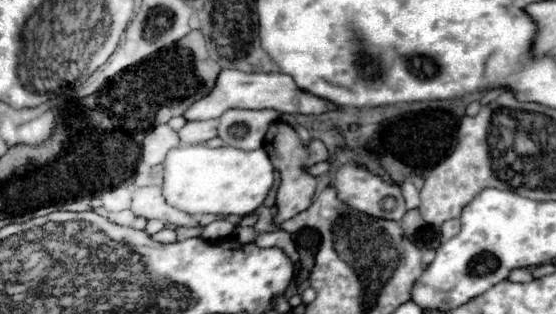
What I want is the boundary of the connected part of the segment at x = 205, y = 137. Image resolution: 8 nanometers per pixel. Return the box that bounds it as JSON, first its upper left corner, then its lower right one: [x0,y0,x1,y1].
[179,119,217,145]

